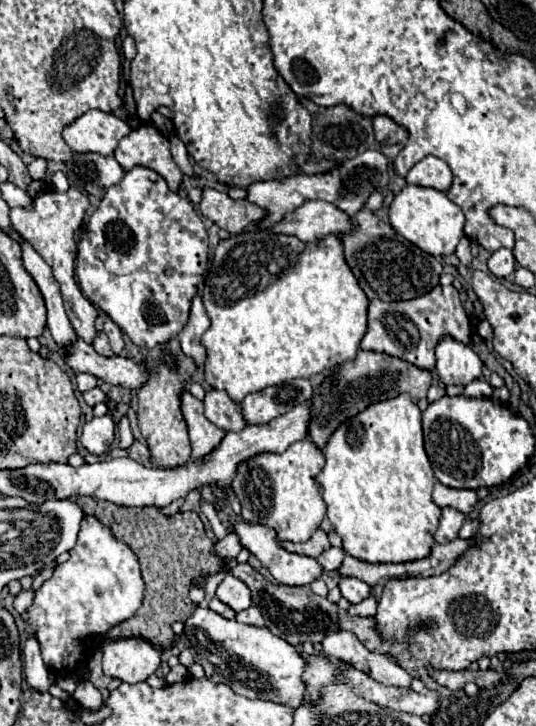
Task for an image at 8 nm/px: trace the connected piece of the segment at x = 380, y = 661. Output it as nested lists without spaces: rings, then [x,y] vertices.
[[[368,650],[368,676],[386,686],[410,688],[410,674],[388,654]]]

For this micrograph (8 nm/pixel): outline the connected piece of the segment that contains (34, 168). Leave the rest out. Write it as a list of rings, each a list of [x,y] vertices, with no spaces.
[[[36,158],[30,166],[28,166],[28,172],[34,180],[42,180],[44,174],[46,174],[46,160],[44,158]]]

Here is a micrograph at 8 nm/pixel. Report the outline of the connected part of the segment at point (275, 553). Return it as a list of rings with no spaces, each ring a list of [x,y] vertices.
[[[234,518],[230,524],[232,524],[232,532],[240,538],[242,548],[246,548],[252,556],[256,556],[270,570],[270,574],[274,576],[276,582],[290,584],[290,586],[306,586],[312,580],[316,580],[316,578],[322,576],[322,566],[314,558],[286,552],[280,546],[280,540],[276,536],[276,530],[272,530],[268,526],[262,526],[262,524],[250,524],[250,522],[242,520],[242,518]]]

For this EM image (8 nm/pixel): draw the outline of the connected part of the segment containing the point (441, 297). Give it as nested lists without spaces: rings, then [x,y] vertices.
[[[436,286],[432,292],[406,300],[406,302],[392,302],[386,304],[382,300],[372,300],[368,308],[368,332],[362,338],[360,348],[362,350],[372,350],[372,352],[382,352],[396,356],[400,360],[406,360],[418,368],[424,370],[434,370],[436,358],[434,350],[444,334],[456,338],[458,342],[470,344],[472,340],[470,316],[464,310],[458,290],[454,286],[442,288]]]

